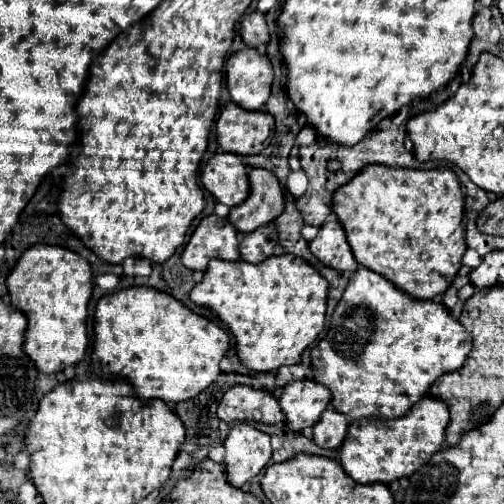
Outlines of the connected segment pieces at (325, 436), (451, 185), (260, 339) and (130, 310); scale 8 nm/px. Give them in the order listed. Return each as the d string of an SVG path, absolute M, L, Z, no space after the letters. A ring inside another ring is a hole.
M327 409L313 427L313 441L319 447L339 447L347 435L347 417L335 409Z
M385 165L363 167L349 183L339 187L333 195L333 211L337 213L347 241L353 249L355 259L387 277L401 291L415 299L433 299L443 293L455 279L463 253L467 249L463 215L465 215L465 193L453 169L395 169Z
M271 255L261 263L247 261L223 261L211 259L205 277L191 291L191 301L205 305L219 315L219 319L233 331L237 341L237 355L253 371L275 371L281 365L293 365L301 361L303 351L317 341L323 331L327 311L329 283L321 273L301 257L295 255Z
M127 287L101 297L95 309L95 345L93 355L109 373L127 377L139 399L163 399L179 403L197 397L221 375L221 359L229 351L229 335L215 321L193 313L173 295L153 287Z

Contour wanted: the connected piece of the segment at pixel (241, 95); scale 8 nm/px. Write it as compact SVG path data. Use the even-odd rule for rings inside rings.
M241 49L227 59L225 75L231 99L239 107L249 111L265 109L273 85L273 65L267 55L253 49Z

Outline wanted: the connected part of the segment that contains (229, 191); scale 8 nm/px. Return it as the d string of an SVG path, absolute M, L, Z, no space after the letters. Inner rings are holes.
M217 153L203 167L201 181L223 205L235 207L249 197L249 169L241 155Z

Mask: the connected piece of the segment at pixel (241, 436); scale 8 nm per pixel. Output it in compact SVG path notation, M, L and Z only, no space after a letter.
M237 423L225 439L225 465L231 485L245 489L247 483L269 463L271 443L269 435L247 425Z

